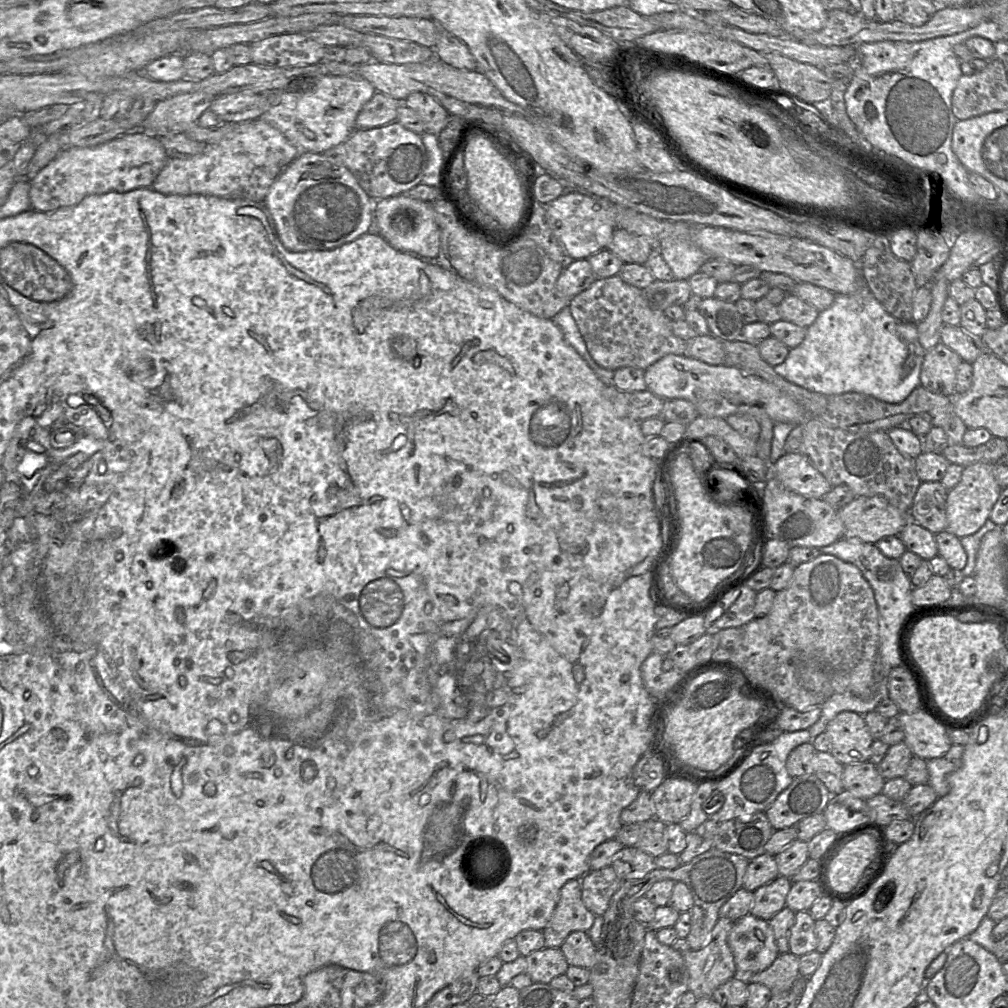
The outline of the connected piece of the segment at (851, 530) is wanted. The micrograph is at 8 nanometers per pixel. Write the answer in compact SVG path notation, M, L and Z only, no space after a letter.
M856 496L839 509L845 527L843 538L858 538L876 543L888 536L897 536L908 524L909 512L901 512L884 496Z

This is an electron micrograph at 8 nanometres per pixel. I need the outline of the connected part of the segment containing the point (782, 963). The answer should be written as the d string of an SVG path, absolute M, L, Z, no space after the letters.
M786 952L779 954L767 969L747 977L746 983L763 984L774 995L789 991L799 976L799 957Z

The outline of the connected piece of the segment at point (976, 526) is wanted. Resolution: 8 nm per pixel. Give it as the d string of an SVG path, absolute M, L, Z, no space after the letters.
M976 464L965 467L960 482L948 493L946 530L959 538L976 533L990 518L1002 489L994 476L993 464Z

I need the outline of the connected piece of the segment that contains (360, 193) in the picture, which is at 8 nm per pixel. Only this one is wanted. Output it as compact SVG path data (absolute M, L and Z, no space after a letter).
M301 152L271 185L263 203L273 218L282 244L295 252L331 250L374 229L375 201L367 195L351 171L339 159L324 153Z

